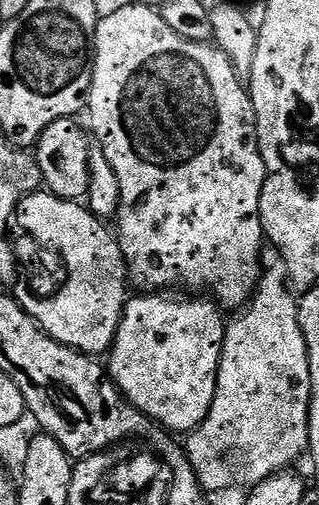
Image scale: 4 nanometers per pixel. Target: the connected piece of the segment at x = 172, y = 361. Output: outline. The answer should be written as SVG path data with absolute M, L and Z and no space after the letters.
M139 293L136 299L128 298L105 370L117 390L148 420L171 433L190 433L205 421L213 405L228 320L210 298L174 299L171 295Z

